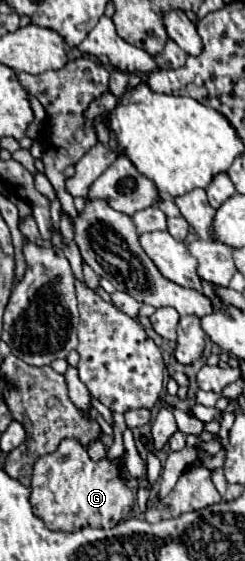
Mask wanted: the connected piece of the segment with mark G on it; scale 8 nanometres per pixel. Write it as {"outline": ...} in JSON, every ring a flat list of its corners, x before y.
{"outline":[[77,439,61,441,59,449,45,455,33,467,31,505,51,531,79,531,83,527,111,529,133,509,133,491,119,479,119,461,93,461]]}

